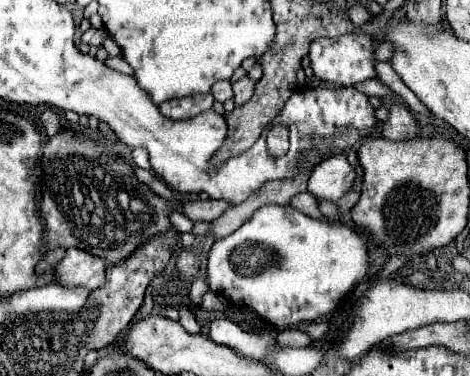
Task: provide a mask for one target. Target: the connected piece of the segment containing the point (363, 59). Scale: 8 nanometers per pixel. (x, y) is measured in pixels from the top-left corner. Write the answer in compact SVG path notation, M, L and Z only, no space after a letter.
M349 33L349 35L335 37L335 39L329 39L329 37L317 39L311 43L309 59L311 59L313 75L325 83L351 87L365 79L375 77L375 41L369 35Z

